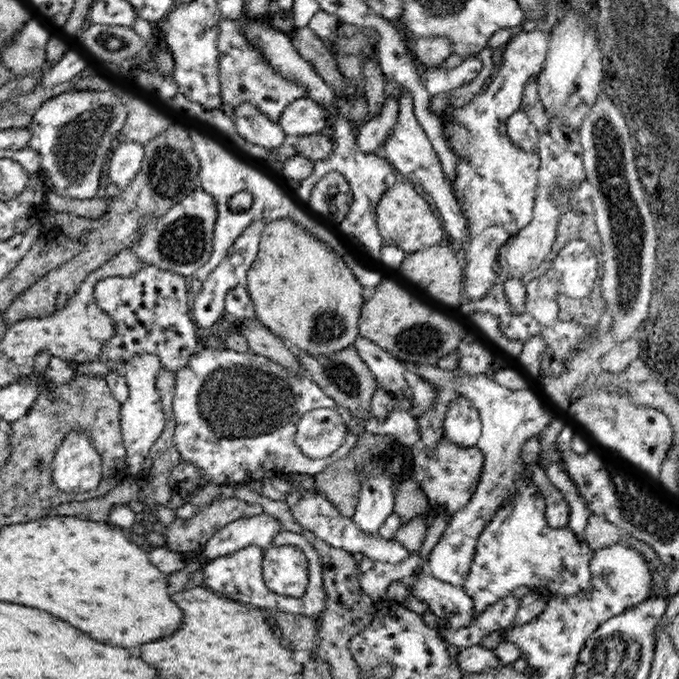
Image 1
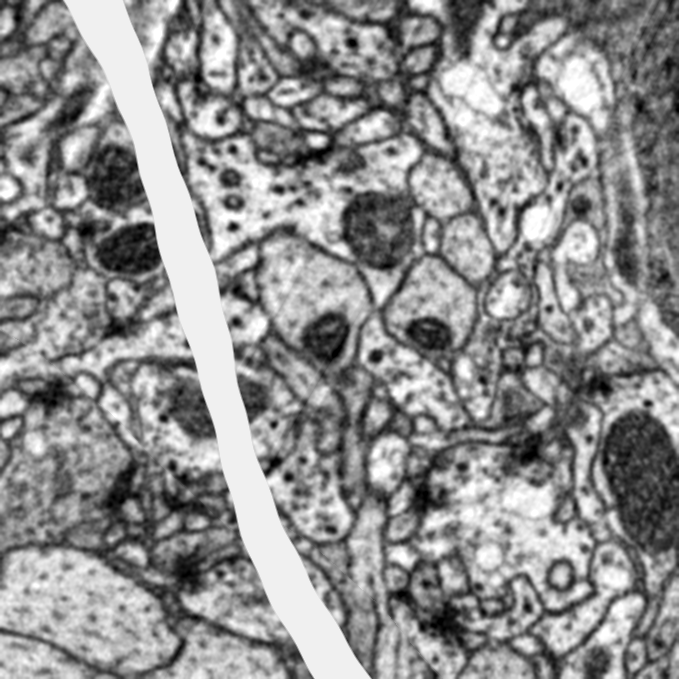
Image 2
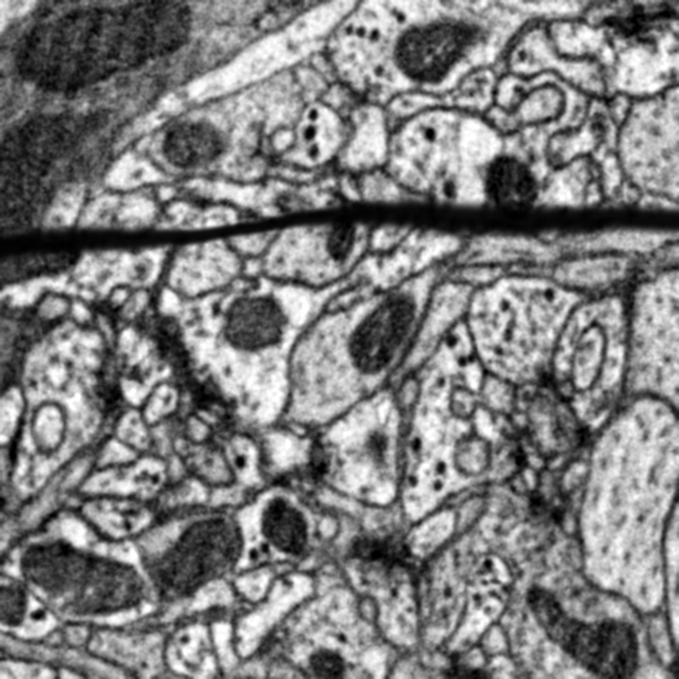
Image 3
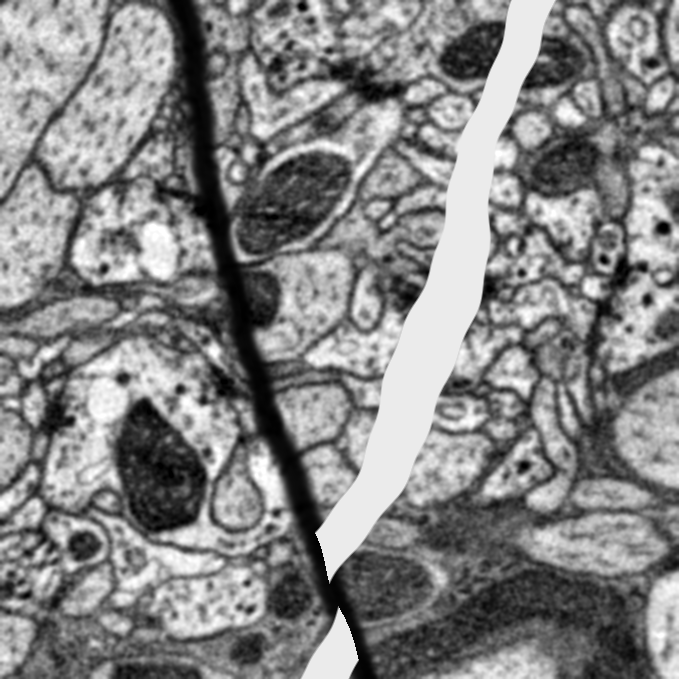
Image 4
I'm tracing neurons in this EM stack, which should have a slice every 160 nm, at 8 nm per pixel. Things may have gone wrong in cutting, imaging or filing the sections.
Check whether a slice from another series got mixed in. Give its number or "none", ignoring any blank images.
none

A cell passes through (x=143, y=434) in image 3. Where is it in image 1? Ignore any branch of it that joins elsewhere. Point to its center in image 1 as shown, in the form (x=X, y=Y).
(x=302, y=117)

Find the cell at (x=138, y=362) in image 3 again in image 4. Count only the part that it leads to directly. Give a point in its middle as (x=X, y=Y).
(x=514, y=370)

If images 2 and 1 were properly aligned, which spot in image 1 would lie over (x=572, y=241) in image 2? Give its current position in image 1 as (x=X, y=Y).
(x=561, y=269)

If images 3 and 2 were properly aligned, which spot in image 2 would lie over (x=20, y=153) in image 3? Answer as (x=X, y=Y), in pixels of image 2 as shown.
(x=621, y=47)

